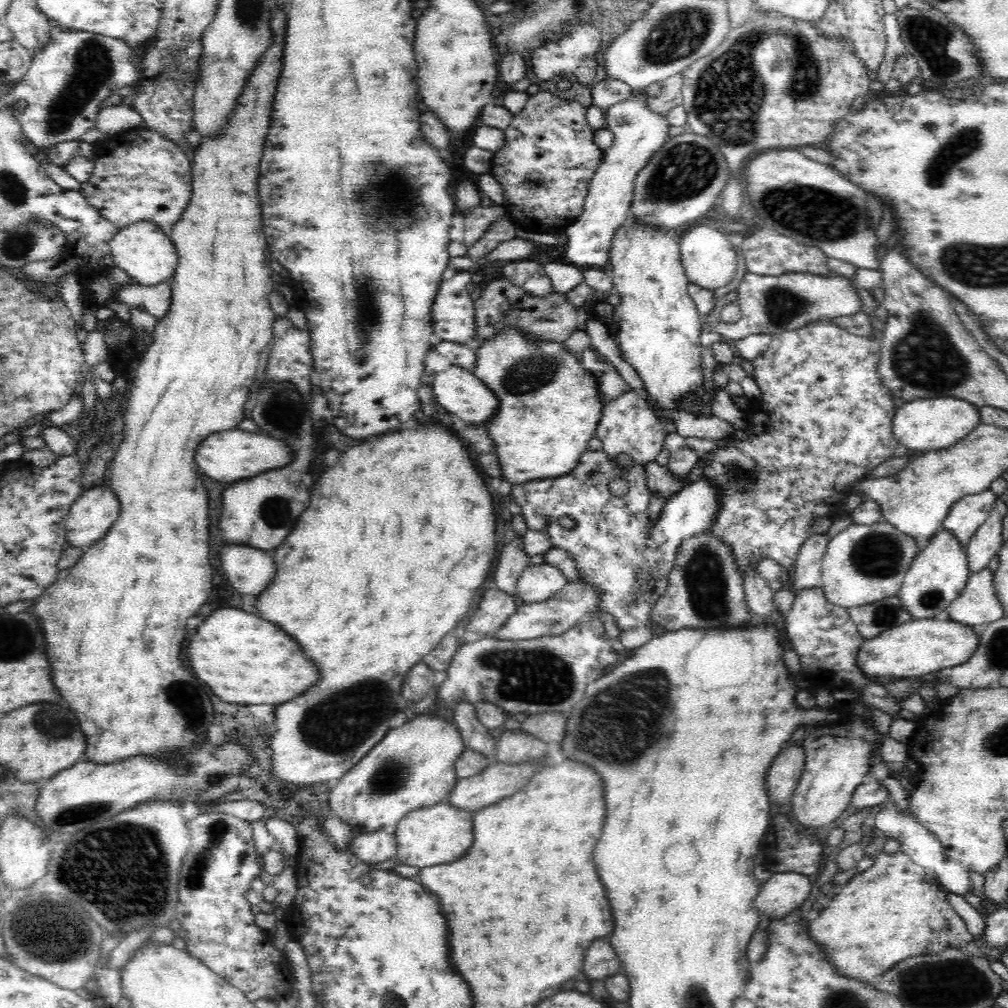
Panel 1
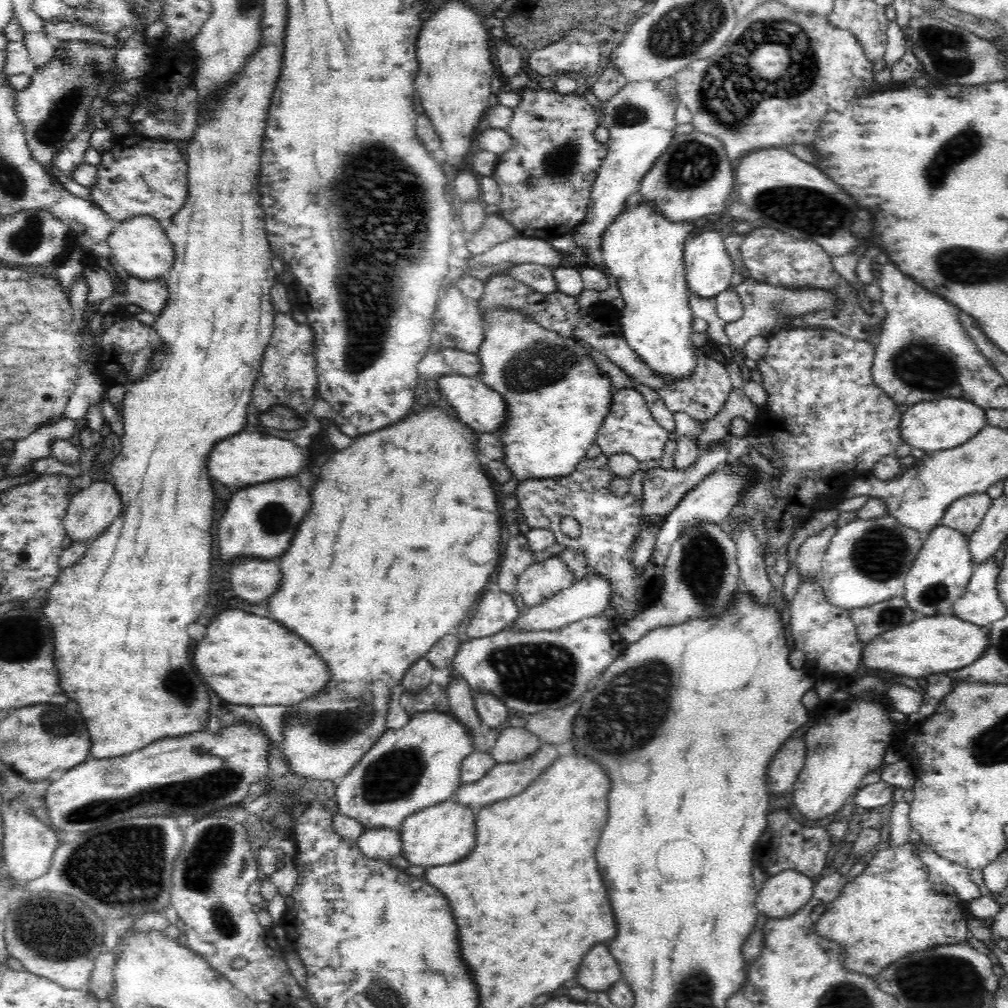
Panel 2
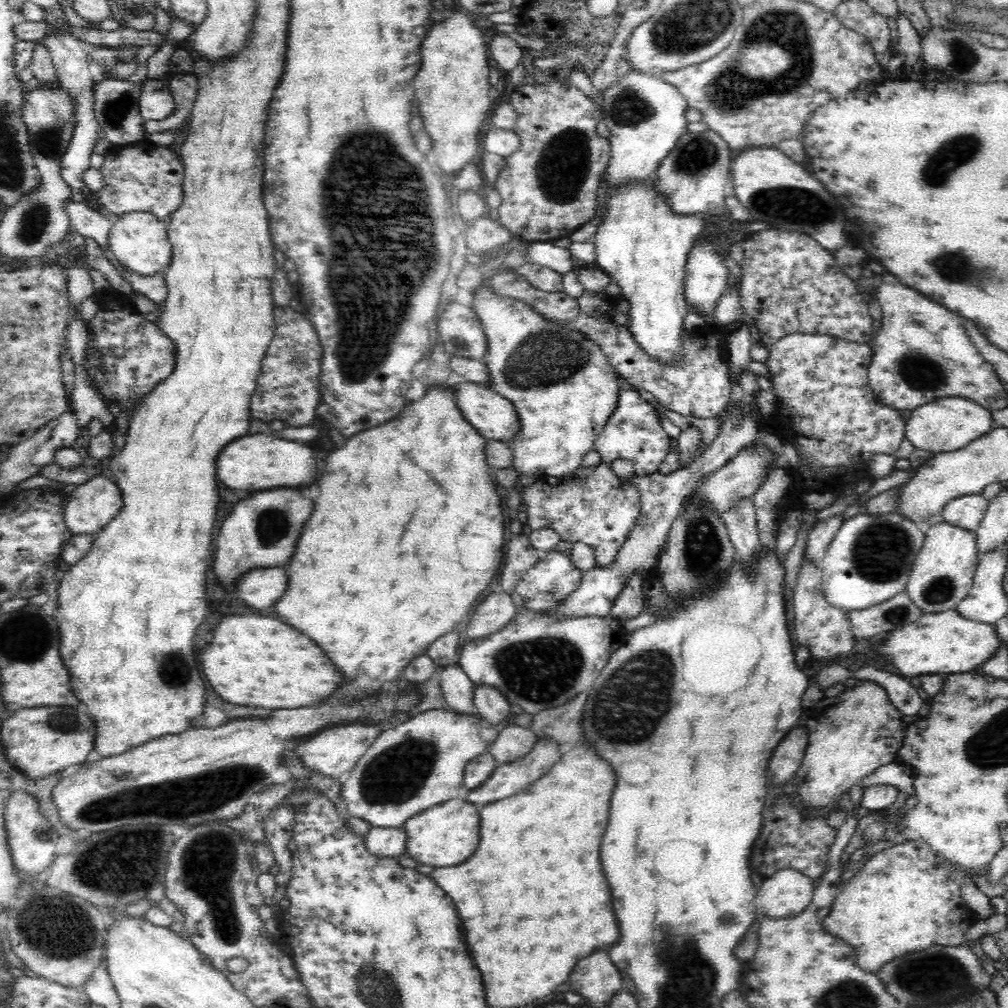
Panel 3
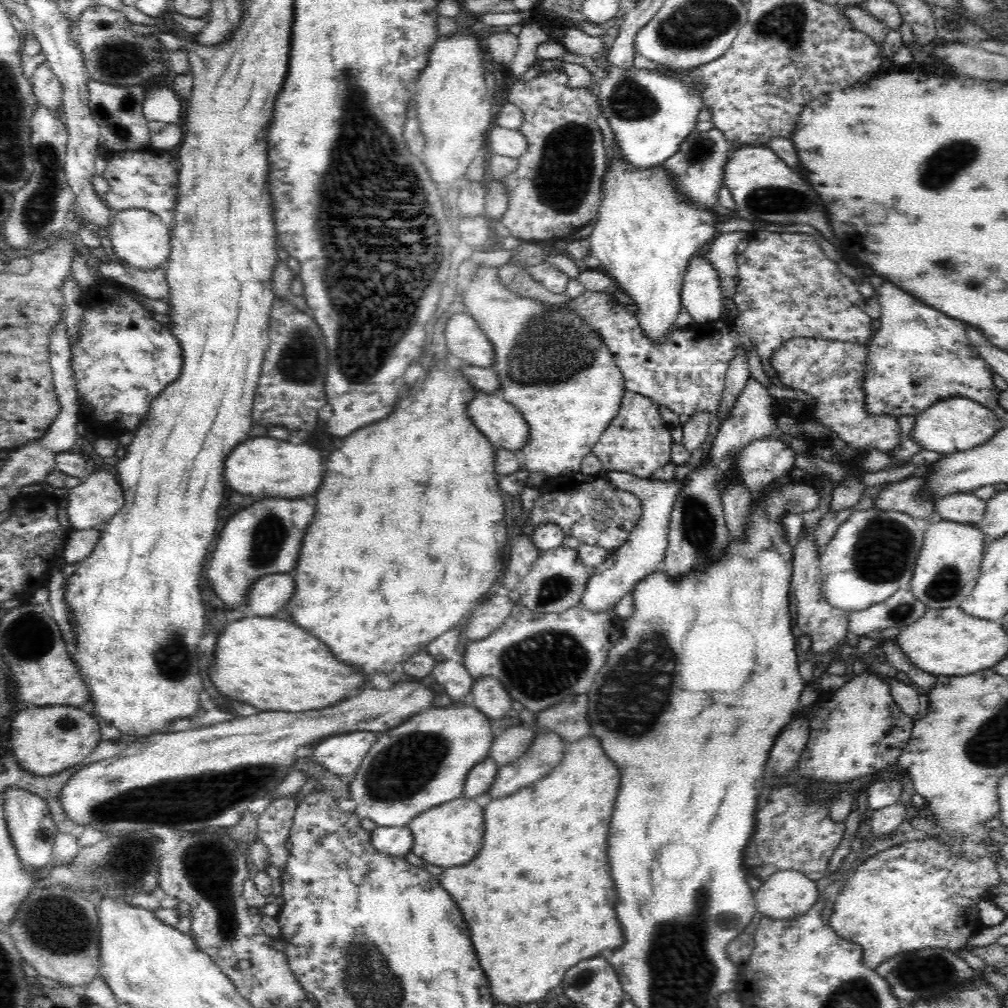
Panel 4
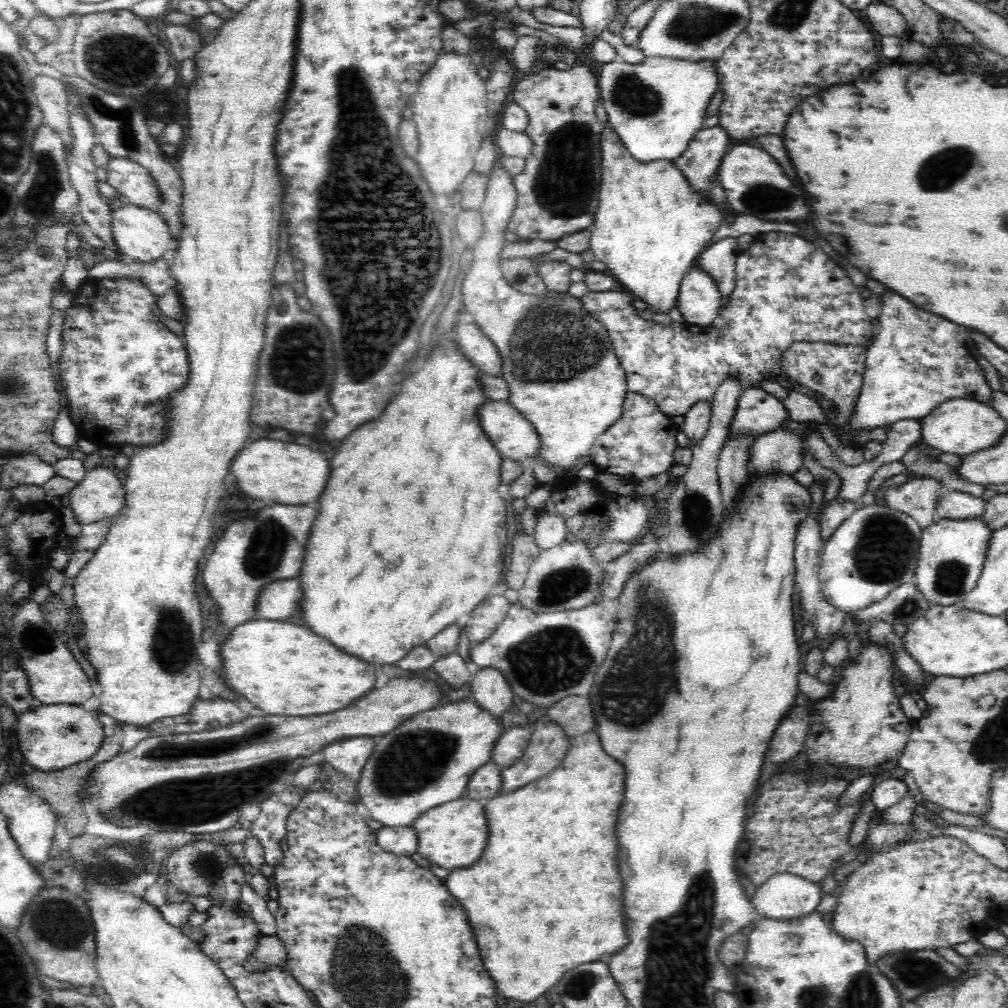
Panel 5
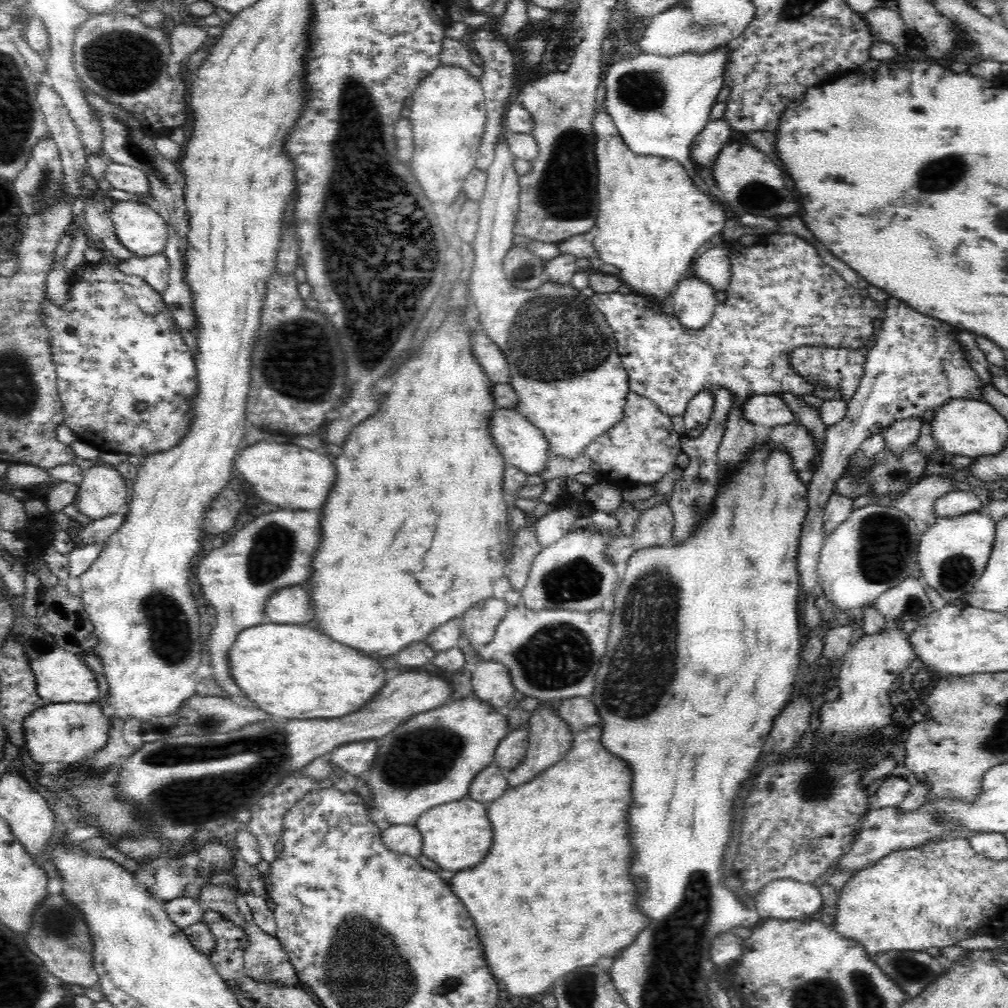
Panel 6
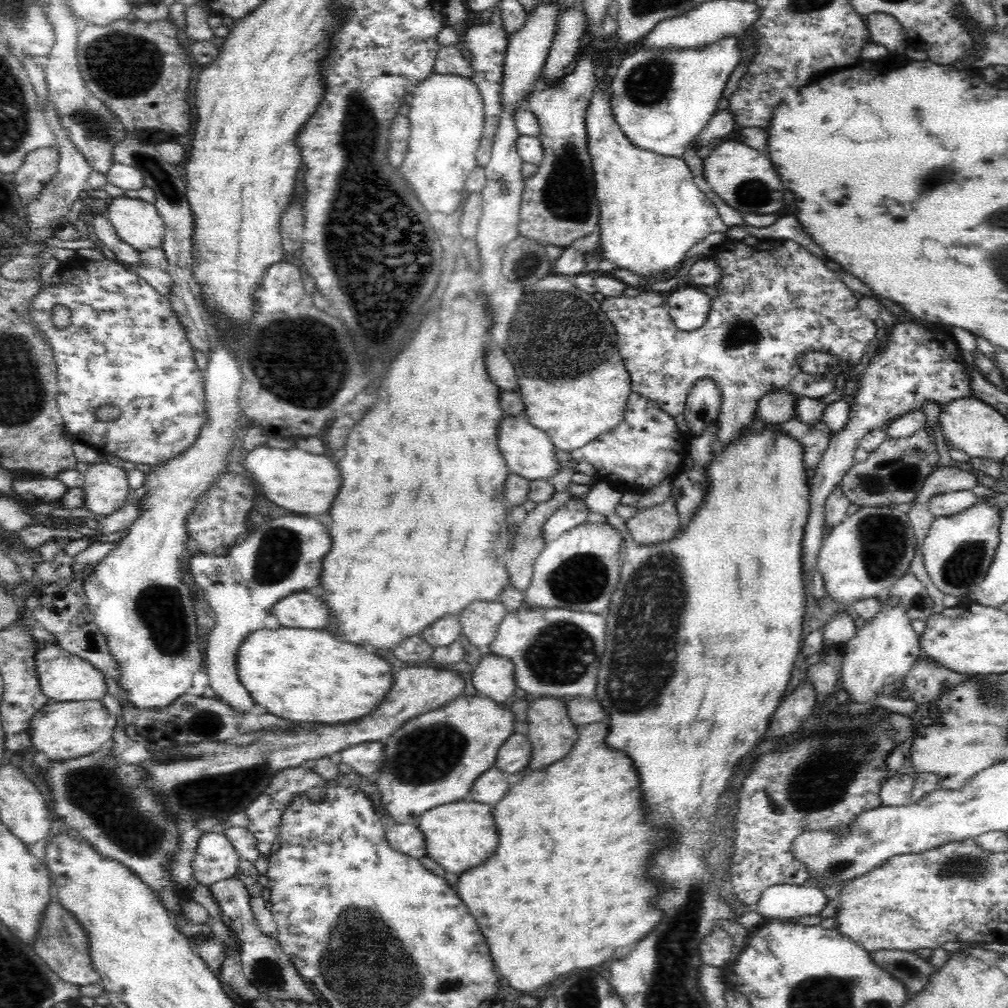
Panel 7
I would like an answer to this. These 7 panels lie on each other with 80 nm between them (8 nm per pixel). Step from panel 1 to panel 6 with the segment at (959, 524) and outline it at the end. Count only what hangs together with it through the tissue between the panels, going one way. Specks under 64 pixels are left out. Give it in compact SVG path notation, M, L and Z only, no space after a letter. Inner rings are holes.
M950 491L936 500L934 512L938 517L960 516L970 512L978 512L984 503L972 491Z

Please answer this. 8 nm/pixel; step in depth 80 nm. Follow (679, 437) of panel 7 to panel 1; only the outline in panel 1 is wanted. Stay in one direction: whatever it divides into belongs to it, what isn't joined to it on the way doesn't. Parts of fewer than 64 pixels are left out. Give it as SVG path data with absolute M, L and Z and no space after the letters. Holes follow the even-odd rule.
M633 391L618 396L616 400L604 406L596 436L602 441L602 450L611 461L618 458L620 454L627 454L634 459L634 462L645 466L647 462L654 461L662 450L664 438L668 433L669 431L649 407L644 396Z

